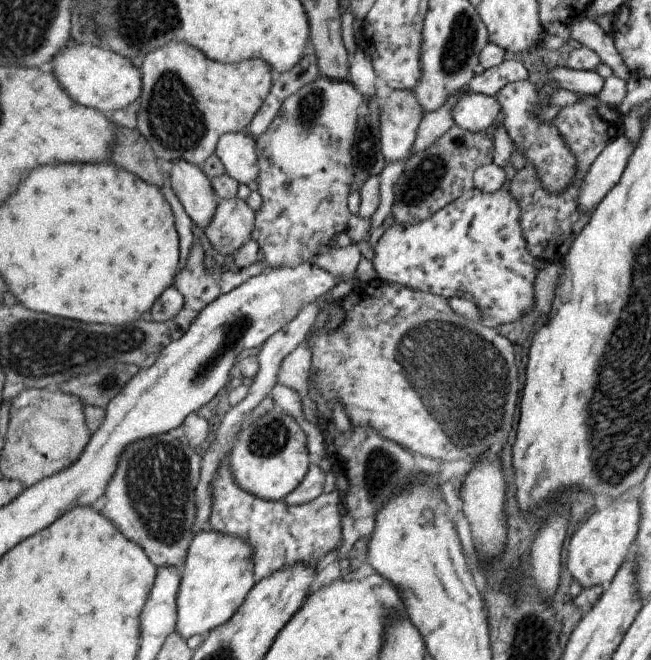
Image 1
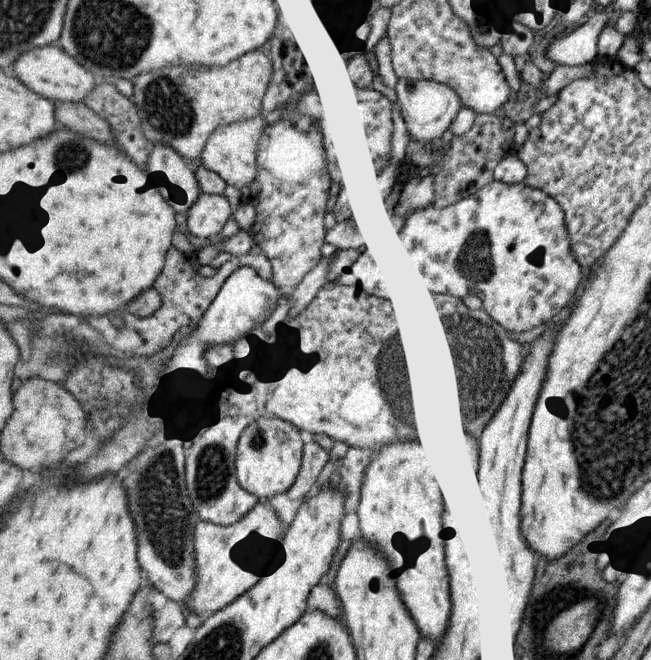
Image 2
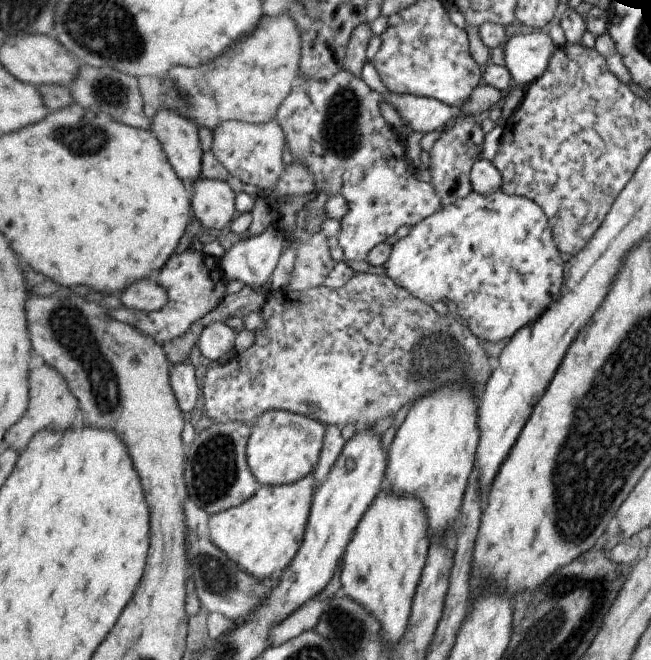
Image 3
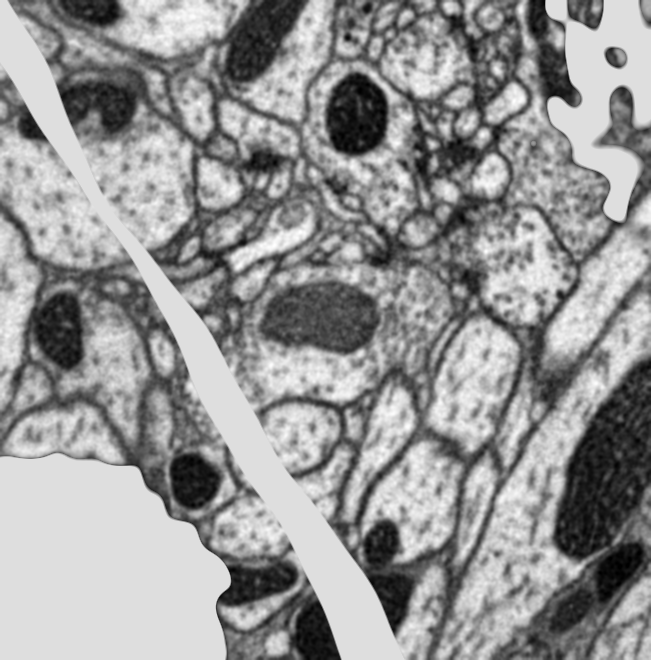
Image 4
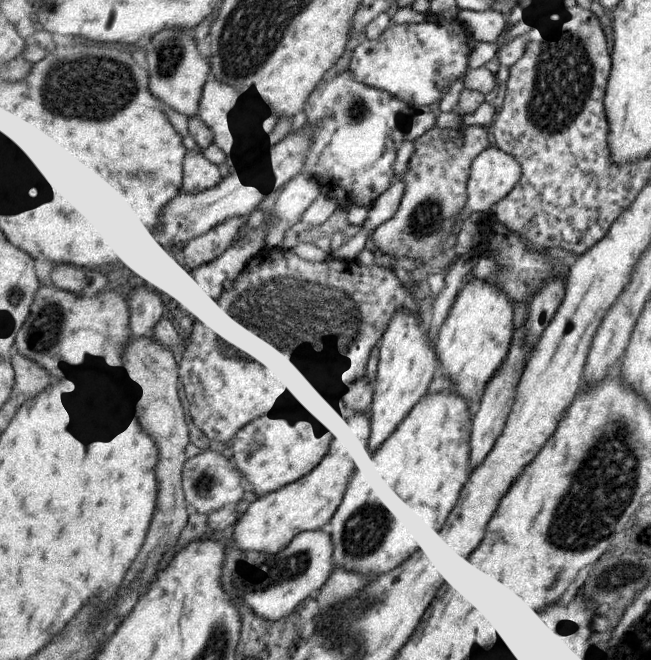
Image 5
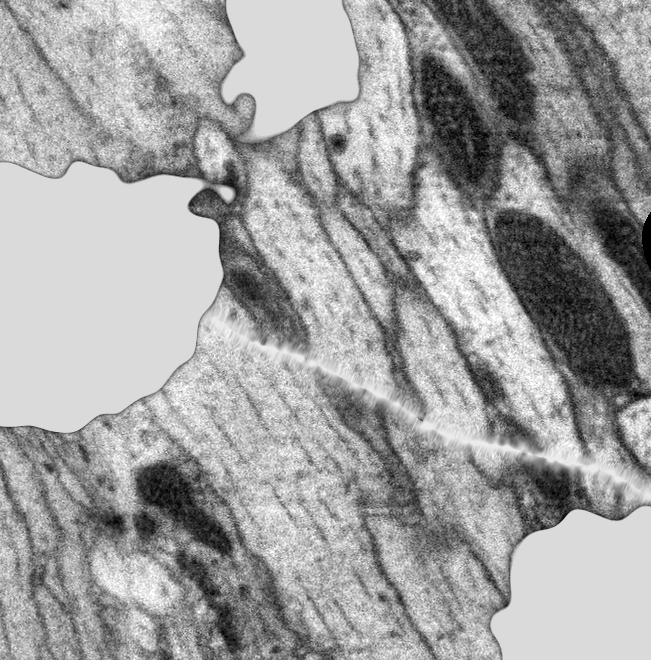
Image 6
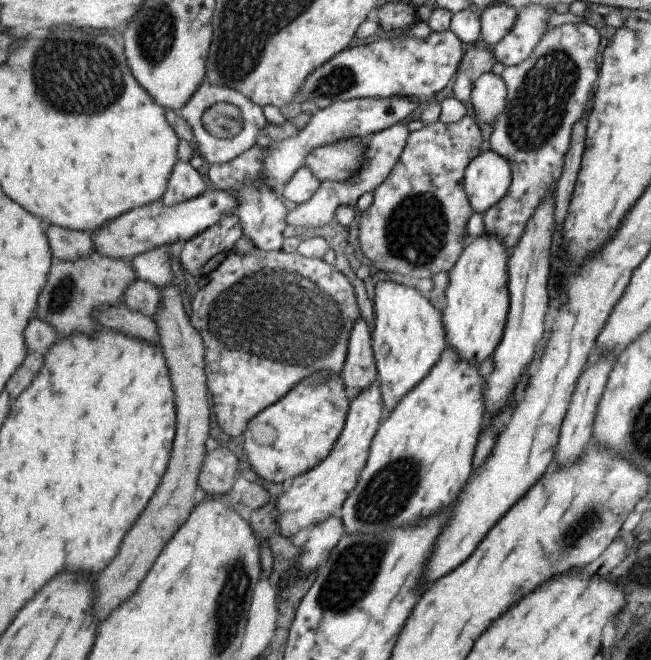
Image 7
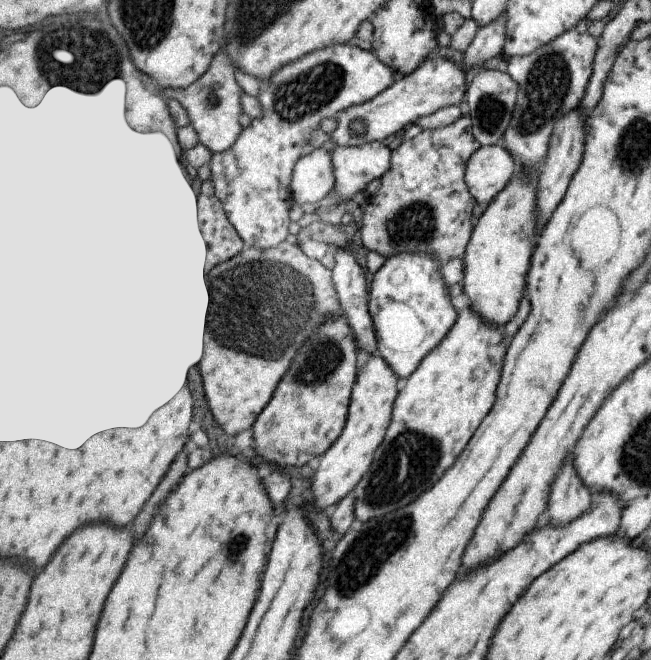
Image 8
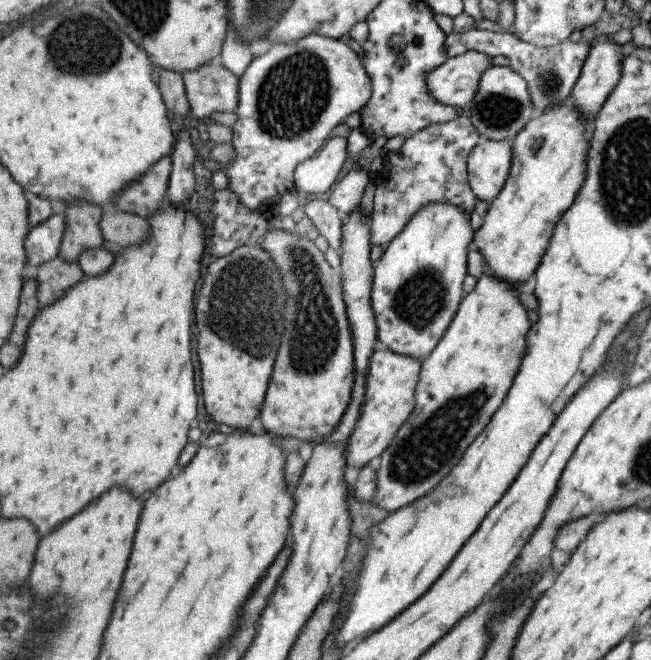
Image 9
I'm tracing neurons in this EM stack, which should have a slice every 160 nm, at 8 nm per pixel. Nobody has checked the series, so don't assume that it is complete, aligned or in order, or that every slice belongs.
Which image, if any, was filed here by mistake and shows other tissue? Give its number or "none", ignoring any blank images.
6

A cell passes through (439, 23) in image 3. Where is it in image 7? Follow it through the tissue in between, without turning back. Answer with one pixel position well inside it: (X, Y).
(415, 67)

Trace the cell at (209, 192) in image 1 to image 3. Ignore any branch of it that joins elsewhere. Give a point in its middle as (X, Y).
(178, 133)

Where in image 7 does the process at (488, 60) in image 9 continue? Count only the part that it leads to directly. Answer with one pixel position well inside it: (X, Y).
(363, 119)

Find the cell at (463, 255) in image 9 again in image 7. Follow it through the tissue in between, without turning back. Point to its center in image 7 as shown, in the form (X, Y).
(410, 334)

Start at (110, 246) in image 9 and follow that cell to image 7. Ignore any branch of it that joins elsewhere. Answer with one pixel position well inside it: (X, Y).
(185, 346)

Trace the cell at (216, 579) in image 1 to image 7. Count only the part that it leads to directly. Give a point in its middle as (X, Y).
(315, 496)

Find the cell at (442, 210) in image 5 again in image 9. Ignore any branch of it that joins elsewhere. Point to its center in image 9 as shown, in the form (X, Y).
(434, 165)

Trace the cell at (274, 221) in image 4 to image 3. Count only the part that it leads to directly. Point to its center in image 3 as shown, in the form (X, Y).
(253, 260)

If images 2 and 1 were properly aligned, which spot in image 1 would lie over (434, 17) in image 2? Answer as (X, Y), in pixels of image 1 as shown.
(412, 24)

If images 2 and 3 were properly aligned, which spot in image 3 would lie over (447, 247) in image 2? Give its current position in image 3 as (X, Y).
(431, 252)

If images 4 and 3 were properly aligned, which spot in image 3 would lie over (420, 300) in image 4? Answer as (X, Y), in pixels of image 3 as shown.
(398, 312)

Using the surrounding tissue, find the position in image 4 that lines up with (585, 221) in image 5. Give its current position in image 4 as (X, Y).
(584, 226)

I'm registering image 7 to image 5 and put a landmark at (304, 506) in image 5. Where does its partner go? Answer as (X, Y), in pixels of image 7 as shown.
(311, 499)

